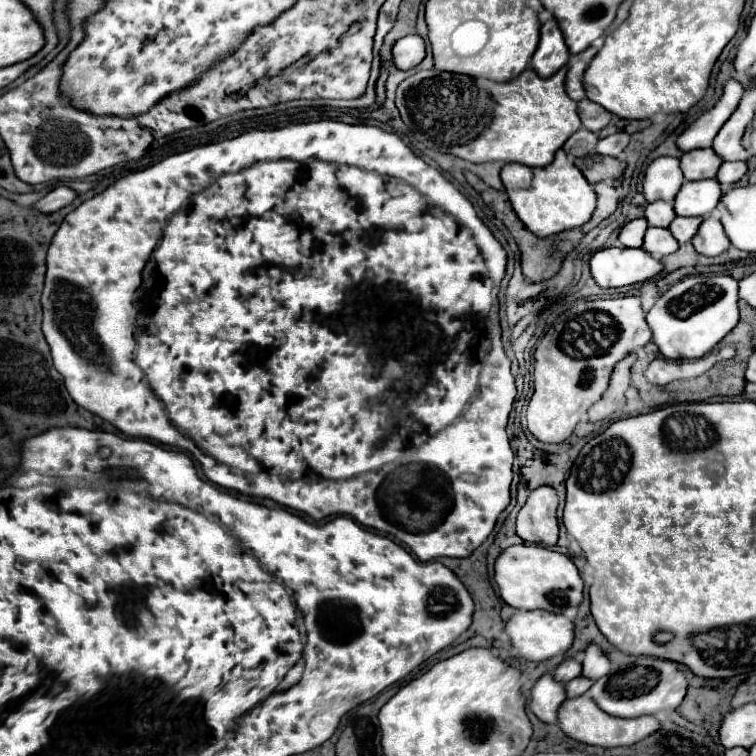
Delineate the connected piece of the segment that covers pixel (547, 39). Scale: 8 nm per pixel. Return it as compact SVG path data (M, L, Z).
M548 20L546 24L542 24L540 42L530 60L530 66L534 70L538 70L538 74L542 78L550 78L568 62L568 56L570 56L570 52L564 44L564 38L562 38L562 32L560 32L556 20Z

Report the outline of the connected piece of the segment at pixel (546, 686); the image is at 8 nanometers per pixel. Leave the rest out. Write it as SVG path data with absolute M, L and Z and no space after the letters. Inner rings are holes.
M544 674L536 686L532 688L532 700L530 700L530 710L548 724L558 722L558 708L566 700L564 694L564 684L556 682L550 674Z

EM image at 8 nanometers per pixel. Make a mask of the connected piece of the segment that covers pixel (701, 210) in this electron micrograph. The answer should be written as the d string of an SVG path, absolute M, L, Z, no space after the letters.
M712 180L684 182L680 188L674 210L678 216L708 216L722 198L722 186Z

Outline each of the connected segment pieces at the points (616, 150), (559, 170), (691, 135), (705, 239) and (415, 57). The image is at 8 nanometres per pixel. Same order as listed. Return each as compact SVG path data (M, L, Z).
M618 132L618 134L612 134L612 136L604 138L604 140L600 140L596 148L598 148L598 152L602 156L618 158L624 152L624 148L628 146L628 140L630 140L630 136L626 132Z
M558 150L554 162L544 168L508 164L502 168L500 176L514 212L524 222L524 226L532 230L532 234L536 234L538 238L548 238L564 230L580 228L592 218L596 210L594 186L588 184L588 180L580 174L580 170L568 160L564 150Z
M730 78L724 84L724 94L720 102L706 114L702 114L690 128L684 130L684 134L678 136L678 148L688 152L696 148L710 148L716 134L720 132L720 126L734 114L738 108L738 102L744 94L744 86L740 80Z
M708 216L702 222L698 234L692 238L692 244L704 256L720 256L722 252L726 252L730 248L728 236L724 234L720 220L714 216Z
M408 34L394 44L394 64L400 70L410 70L424 60L424 40L418 34Z

